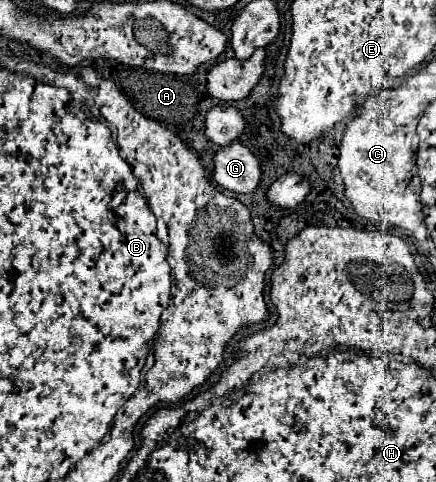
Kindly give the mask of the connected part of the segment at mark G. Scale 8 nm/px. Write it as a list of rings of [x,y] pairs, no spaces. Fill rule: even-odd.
[[[232,141],[214,153],[212,179],[232,193],[252,193],[260,183],[260,161],[240,141]]]

